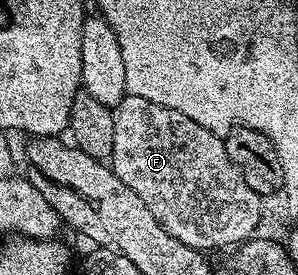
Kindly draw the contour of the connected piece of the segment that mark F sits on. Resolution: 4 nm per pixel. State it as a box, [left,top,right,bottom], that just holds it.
[109,94,262,253]

